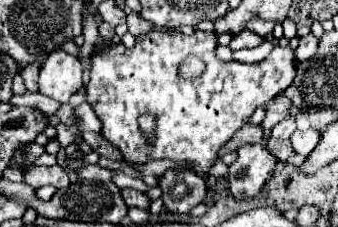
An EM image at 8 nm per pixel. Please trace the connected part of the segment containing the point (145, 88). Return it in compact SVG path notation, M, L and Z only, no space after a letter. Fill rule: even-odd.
M151 31L147 35L139 35L135 45L129 49L125 45L113 45L109 39L101 39L89 61L89 83L85 85L85 101L93 107L95 115L101 121L101 135L123 153L123 159L127 163L147 159L171 159L177 163L191 163L193 171L197 175L203 175L209 181L209 169L219 157L219 149L249 121L251 113L259 107L269 103L273 97L277 97L281 91L285 91L293 79L295 79L295 51L285 45L275 45L269 57L265 57L259 63L247 65L237 61L219 61L215 57L215 33L203 33L195 31L193 35L183 35L179 31L175 33L163 33L163 31ZM189 53L197 55L205 61L207 69L197 79L181 79L177 75L177 67ZM143 113L153 113L157 117L157 143L153 149L147 149L145 139L141 137L137 117Z

